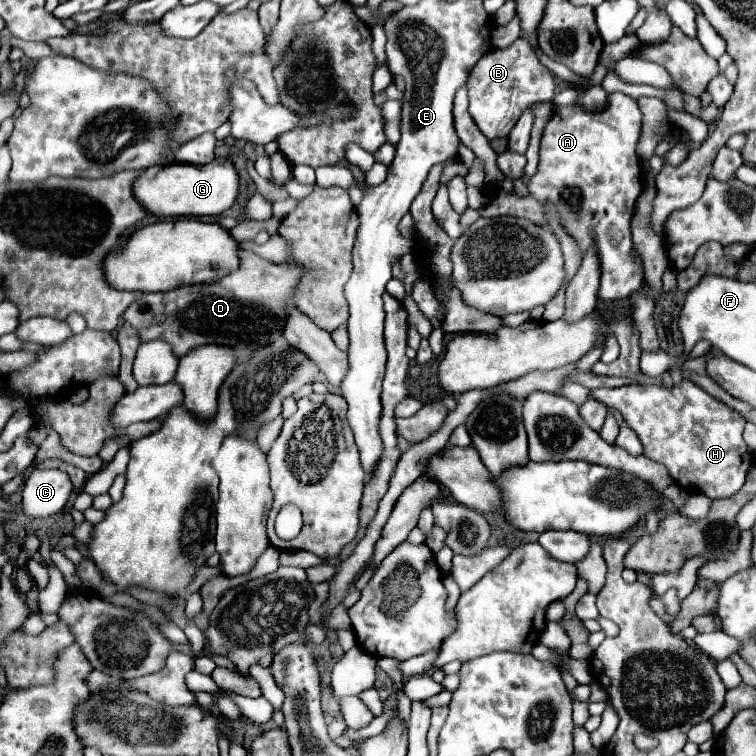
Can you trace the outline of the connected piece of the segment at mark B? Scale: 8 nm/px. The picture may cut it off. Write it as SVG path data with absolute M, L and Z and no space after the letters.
M517 39L507 49L491 49L469 73L469 113L487 139L507 137L521 113L539 101L553 101L555 81L551 71L539 63L531 45Z

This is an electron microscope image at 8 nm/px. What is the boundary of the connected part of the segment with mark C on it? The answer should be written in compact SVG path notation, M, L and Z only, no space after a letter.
M35 469L25 481L21 511L31 519L45 519L65 507L71 491L73 485L67 473L57 469Z

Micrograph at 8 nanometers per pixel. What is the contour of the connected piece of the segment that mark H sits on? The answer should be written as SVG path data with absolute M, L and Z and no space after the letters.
M683 379L679 385L631 384L617 389L595 389L593 399L621 411L639 435L645 455L663 463L681 487L695 489L711 499L735 495L751 469L751 453L743 441L745 419L699 385Z

